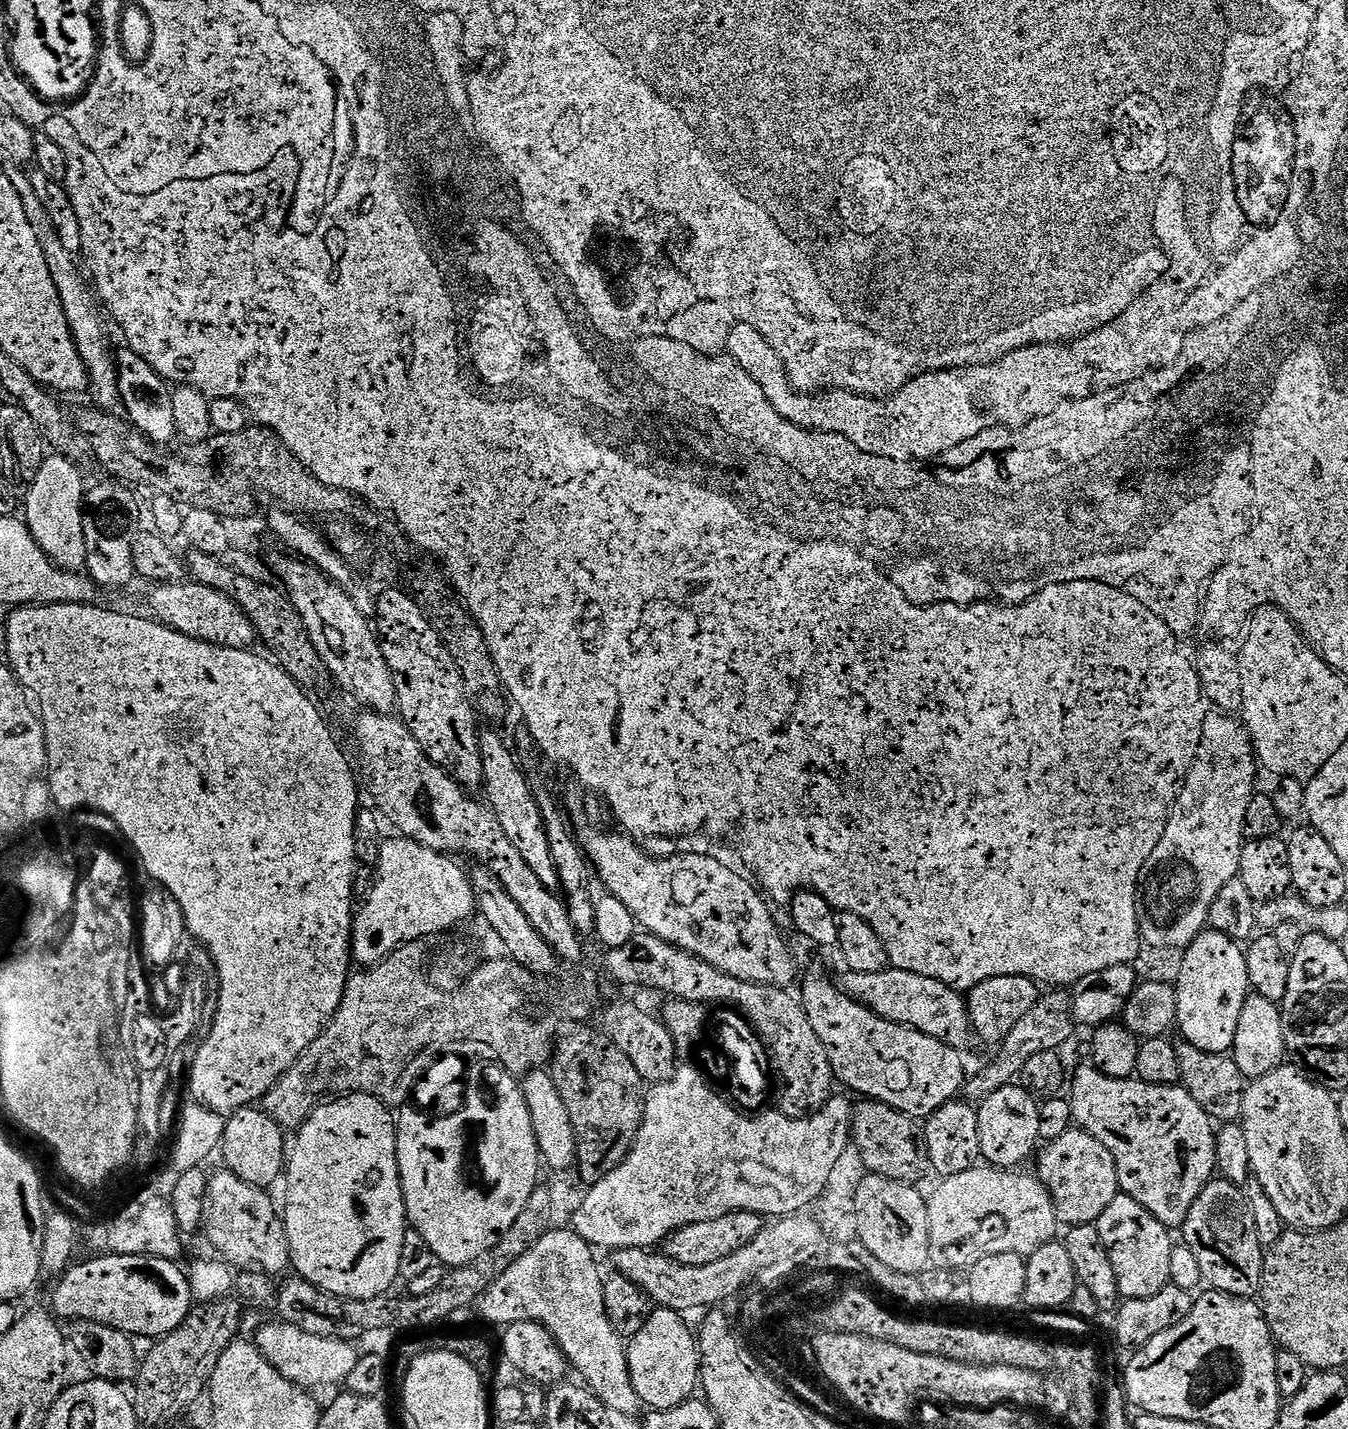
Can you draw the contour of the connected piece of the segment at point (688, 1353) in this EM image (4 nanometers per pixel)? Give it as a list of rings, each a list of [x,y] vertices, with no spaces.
[[[662,1307],[653,1311],[647,1313],[648,1321],[633,1334],[628,1344],[628,1377],[641,1405],[649,1404],[649,1409],[665,1412],[693,1395],[698,1384],[698,1360],[694,1355],[693,1333],[688,1333],[687,1326],[680,1321],[683,1320],[681,1313]]]

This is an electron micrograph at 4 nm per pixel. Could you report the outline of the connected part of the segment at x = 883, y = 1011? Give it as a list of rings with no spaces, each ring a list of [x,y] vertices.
[[[891,966],[872,973],[846,973],[839,979],[841,991],[887,1021],[937,1037],[953,1049],[960,1047],[966,1040],[969,1025],[967,1005],[949,984]]]

